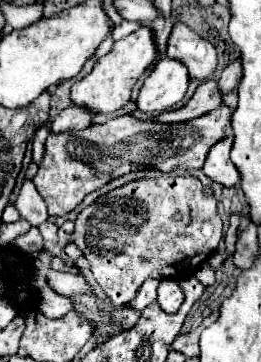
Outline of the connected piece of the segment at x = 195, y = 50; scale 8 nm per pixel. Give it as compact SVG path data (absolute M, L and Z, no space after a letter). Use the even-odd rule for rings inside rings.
M176 21L168 39L168 51L166 55L170 59L176 59L184 63L192 77L196 79L208 79L218 63L216 49L210 41L196 35L190 27Z

